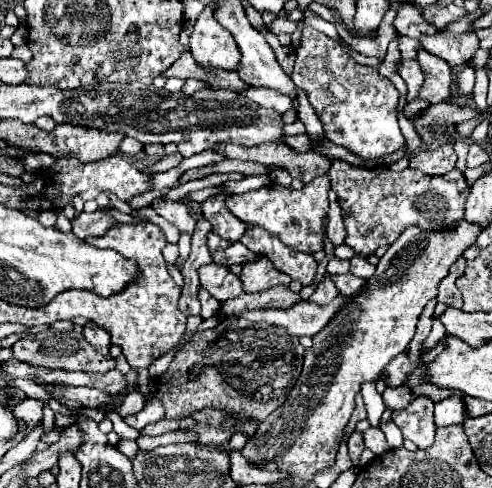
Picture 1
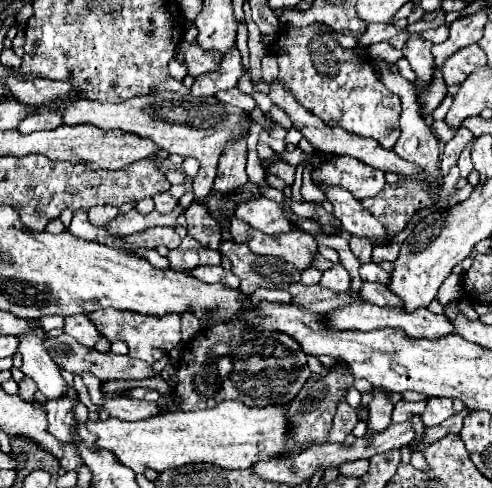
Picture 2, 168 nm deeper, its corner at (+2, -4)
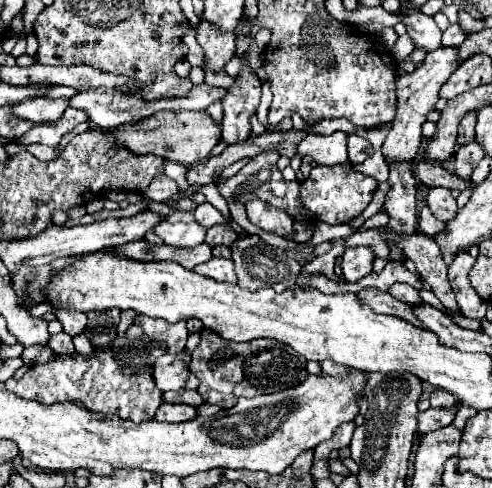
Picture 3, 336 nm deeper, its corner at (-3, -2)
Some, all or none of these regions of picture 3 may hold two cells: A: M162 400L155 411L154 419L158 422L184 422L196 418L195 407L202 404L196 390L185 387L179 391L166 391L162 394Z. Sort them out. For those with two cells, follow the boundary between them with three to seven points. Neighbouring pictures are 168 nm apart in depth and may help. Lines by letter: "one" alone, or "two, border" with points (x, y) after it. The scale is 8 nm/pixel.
A: two, border (164, 402), (182, 402), (194, 407)

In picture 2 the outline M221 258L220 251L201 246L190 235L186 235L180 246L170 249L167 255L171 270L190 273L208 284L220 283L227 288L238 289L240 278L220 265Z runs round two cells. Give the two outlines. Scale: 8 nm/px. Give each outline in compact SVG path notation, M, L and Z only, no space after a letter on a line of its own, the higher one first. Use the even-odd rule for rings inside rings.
M186 235L180 246L170 249L167 255L169 269L187 273L200 265L219 266L221 258L220 251L201 246L190 235Z
M200 265L189 273L197 280L208 284L220 283L232 289L238 289L240 286L240 278L235 276L231 270L225 270L221 265Z

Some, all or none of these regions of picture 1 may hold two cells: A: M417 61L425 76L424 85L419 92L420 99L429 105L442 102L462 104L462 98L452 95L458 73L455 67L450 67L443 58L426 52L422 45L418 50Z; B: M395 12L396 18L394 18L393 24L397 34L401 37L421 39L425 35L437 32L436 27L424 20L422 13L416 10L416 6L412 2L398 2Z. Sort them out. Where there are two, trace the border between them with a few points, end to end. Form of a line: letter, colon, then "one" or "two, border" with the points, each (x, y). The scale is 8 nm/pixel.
A: one
B: one

